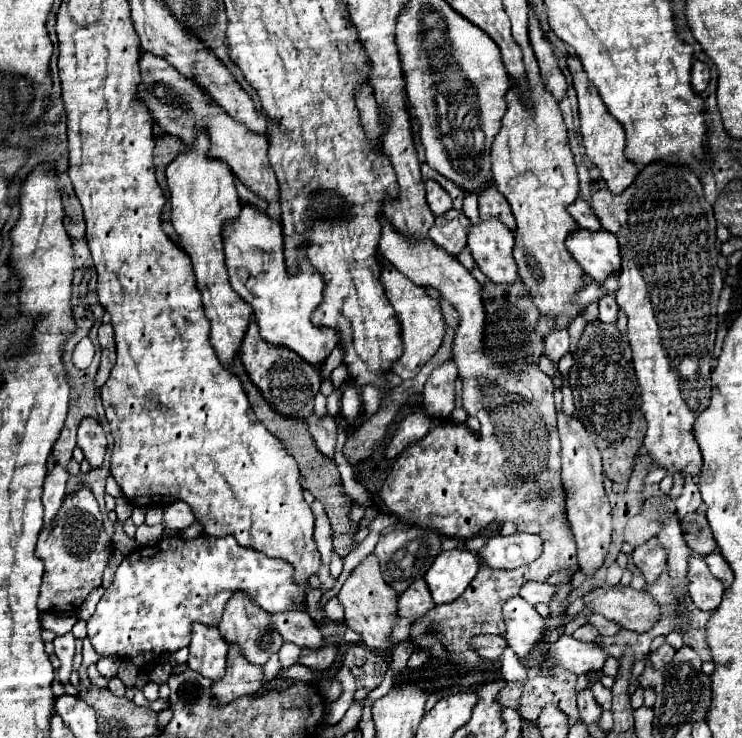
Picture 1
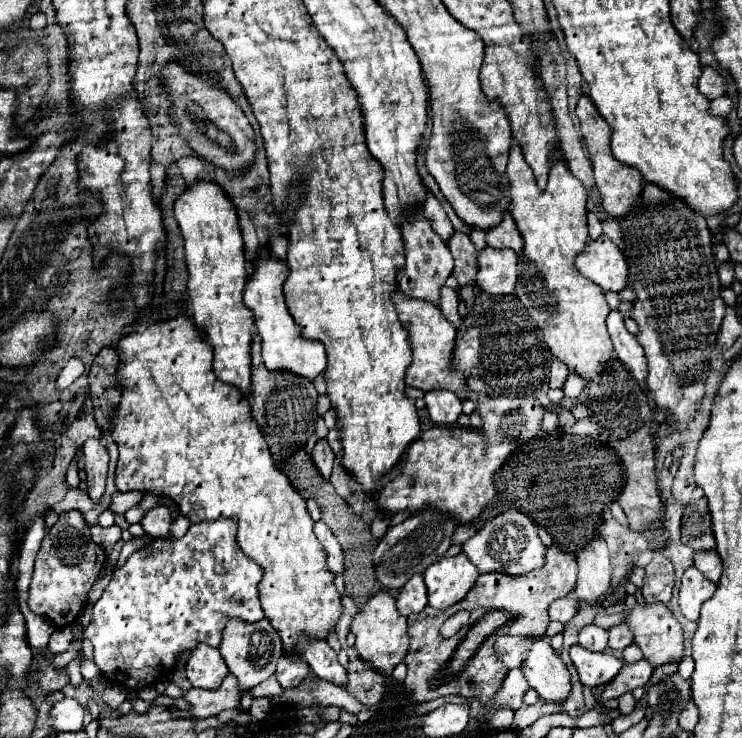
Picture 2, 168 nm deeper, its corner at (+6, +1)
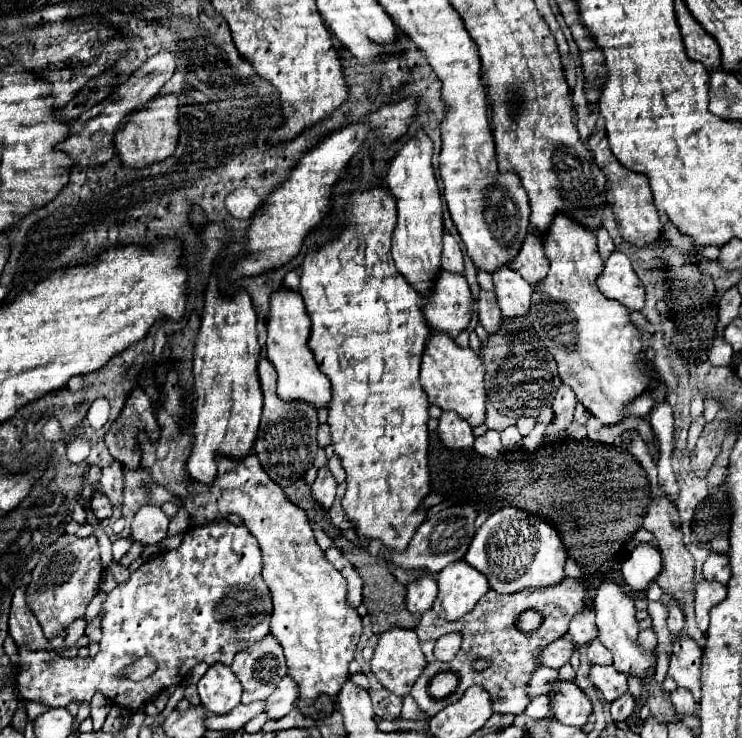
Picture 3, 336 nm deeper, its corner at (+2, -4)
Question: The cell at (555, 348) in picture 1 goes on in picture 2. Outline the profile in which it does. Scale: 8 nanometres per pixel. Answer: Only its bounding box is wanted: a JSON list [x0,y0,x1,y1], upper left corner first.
[549,358,569,388]

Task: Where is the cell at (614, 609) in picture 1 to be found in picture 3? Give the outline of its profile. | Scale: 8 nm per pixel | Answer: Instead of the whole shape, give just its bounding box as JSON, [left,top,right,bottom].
[667,633,703,701]

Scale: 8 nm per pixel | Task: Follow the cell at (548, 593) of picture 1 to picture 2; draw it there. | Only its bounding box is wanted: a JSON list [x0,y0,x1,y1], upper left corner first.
[549,598,577,622]

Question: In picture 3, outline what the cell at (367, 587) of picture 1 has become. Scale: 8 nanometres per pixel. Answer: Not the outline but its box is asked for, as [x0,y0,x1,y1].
[371,627,427,697]

